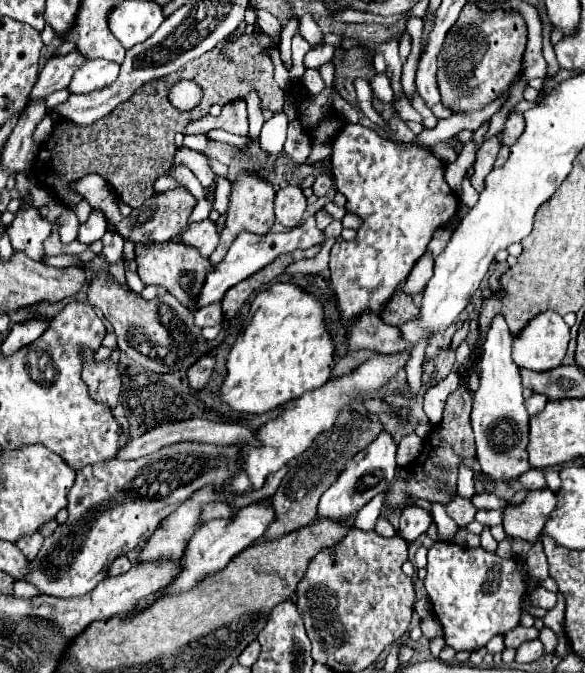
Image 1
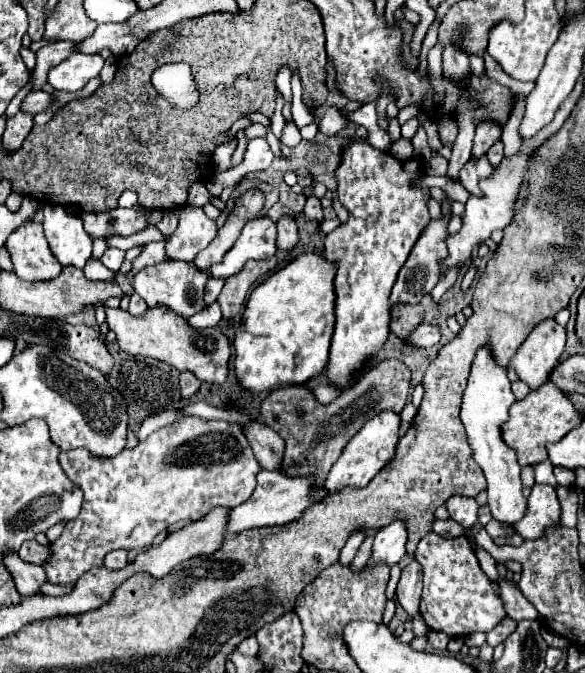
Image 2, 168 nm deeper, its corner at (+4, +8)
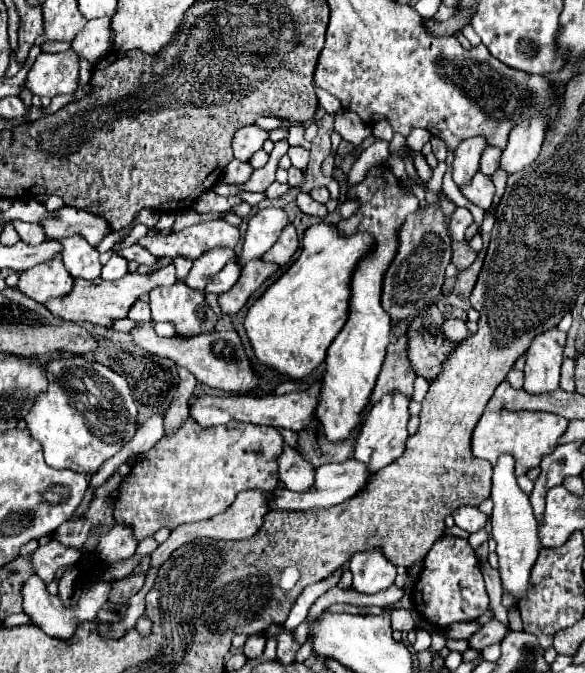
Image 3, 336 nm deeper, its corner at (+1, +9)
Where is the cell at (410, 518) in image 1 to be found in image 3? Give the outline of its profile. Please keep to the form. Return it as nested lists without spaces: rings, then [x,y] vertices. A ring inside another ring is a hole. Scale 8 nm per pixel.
[[[380,548],[354,554],[350,560],[350,572],[354,576],[352,588],[366,594],[390,588],[396,578],[396,566],[382,554]]]

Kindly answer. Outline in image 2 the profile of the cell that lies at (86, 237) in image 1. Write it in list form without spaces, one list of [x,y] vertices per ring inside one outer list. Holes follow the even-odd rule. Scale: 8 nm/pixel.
[[[45,205],[45,237],[51,245],[55,259],[67,267],[83,269],[91,259],[93,239],[85,233],[83,221],[75,215],[67,215],[61,205]]]

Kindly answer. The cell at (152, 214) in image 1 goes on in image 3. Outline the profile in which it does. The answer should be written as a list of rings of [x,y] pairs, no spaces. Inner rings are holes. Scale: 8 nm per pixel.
[[[68,206],[56,212],[54,218],[42,220],[42,226],[48,238],[64,238],[70,234],[82,234],[92,246],[98,246],[110,234],[110,224],[104,216],[92,214],[88,210],[68,208]]]

